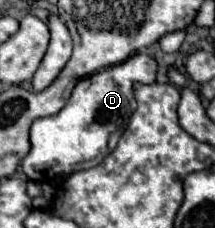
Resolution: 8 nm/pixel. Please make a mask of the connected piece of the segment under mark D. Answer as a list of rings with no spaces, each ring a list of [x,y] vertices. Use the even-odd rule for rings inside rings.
[[[134,54],[122,64],[104,68],[88,78],[82,78],[66,106],[48,118],[34,120],[30,128],[30,142],[32,148],[28,156],[22,160],[24,174],[34,182],[50,182],[56,176],[68,176],[78,170],[88,170],[98,164],[110,154],[108,142],[112,134],[120,134],[136,110],[134,98],[134,84],[156,84],[156,70],[158,64],[148,54]]]

